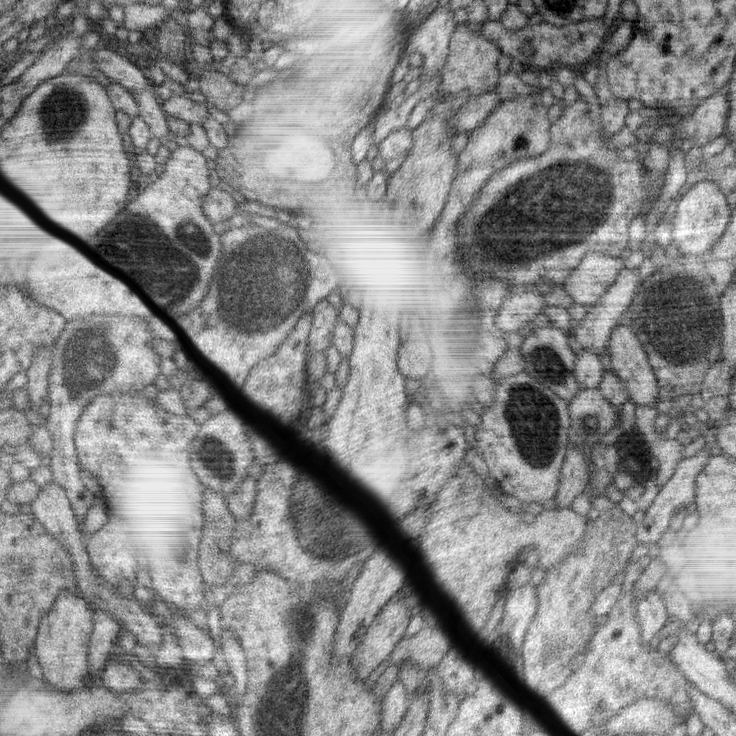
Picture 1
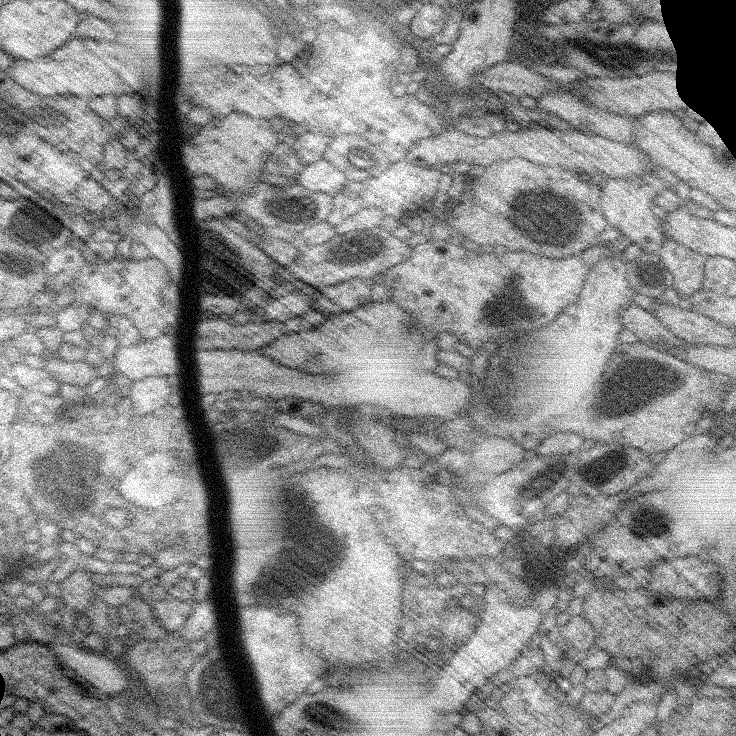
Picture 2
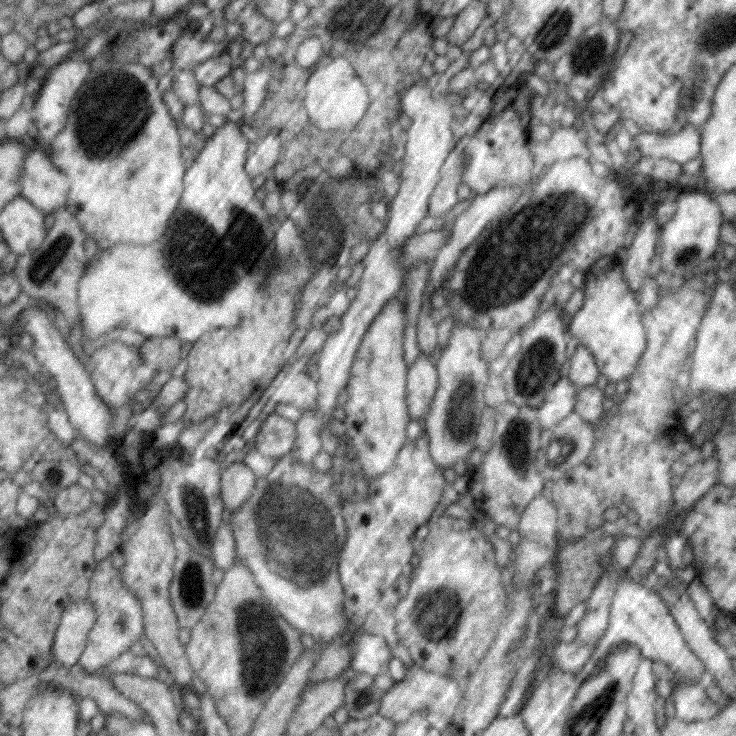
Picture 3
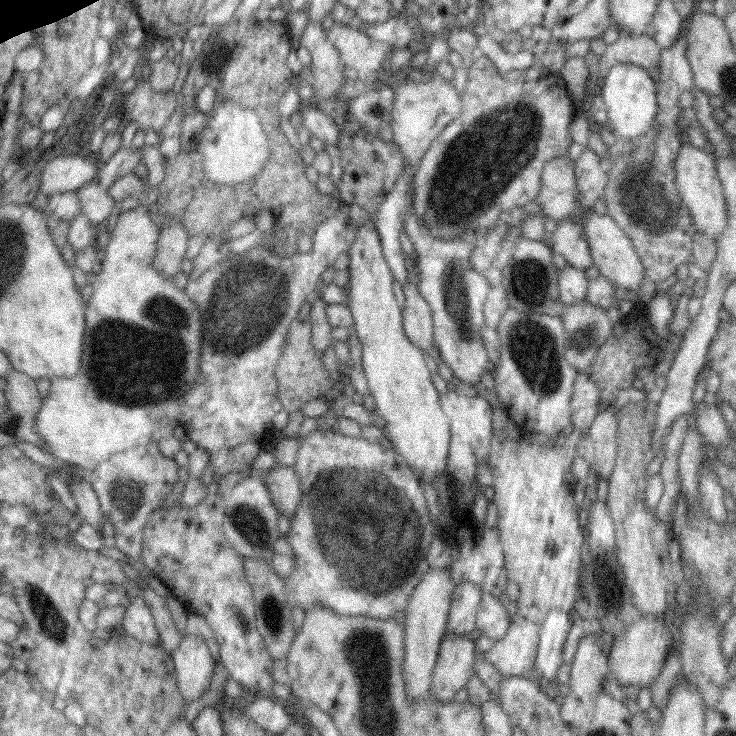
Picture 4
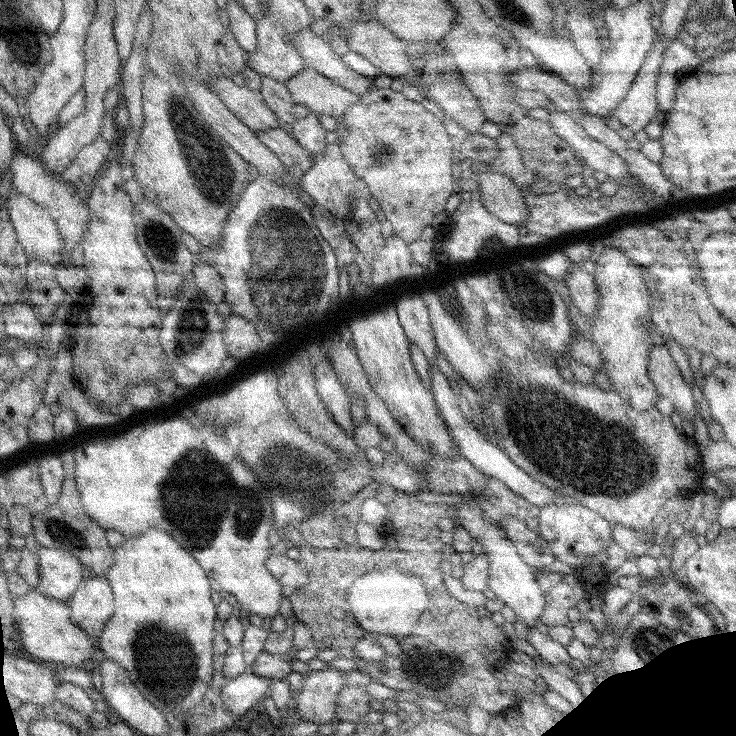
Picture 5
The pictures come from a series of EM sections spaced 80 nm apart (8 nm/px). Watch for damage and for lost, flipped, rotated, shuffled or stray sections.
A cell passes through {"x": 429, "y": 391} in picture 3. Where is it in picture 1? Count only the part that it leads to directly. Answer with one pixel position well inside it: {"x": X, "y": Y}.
{"x": 413, "y": 353}

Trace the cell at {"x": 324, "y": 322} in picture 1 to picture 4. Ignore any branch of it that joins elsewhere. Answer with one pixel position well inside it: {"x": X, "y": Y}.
{"x": 320, "y": 328}

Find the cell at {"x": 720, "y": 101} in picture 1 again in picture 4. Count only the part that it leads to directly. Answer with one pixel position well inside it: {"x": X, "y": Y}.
{"x": 593, "y": 21}

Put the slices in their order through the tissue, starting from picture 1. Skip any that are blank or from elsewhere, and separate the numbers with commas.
1, 4, 5, 3, 2

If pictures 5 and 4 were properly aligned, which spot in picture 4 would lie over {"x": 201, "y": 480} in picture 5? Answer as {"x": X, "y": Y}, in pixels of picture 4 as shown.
{"x": 160, "y": 370}

